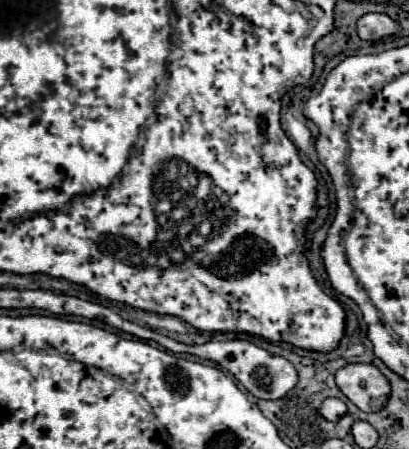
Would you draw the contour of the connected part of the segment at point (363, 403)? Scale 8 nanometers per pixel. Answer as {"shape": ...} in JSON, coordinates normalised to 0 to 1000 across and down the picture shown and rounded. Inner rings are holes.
{"shape":[[[856,808],[822,826],[826,866],[885,915],[914,920],[949,893],[954,857],[944,840],[895,808]]]}

